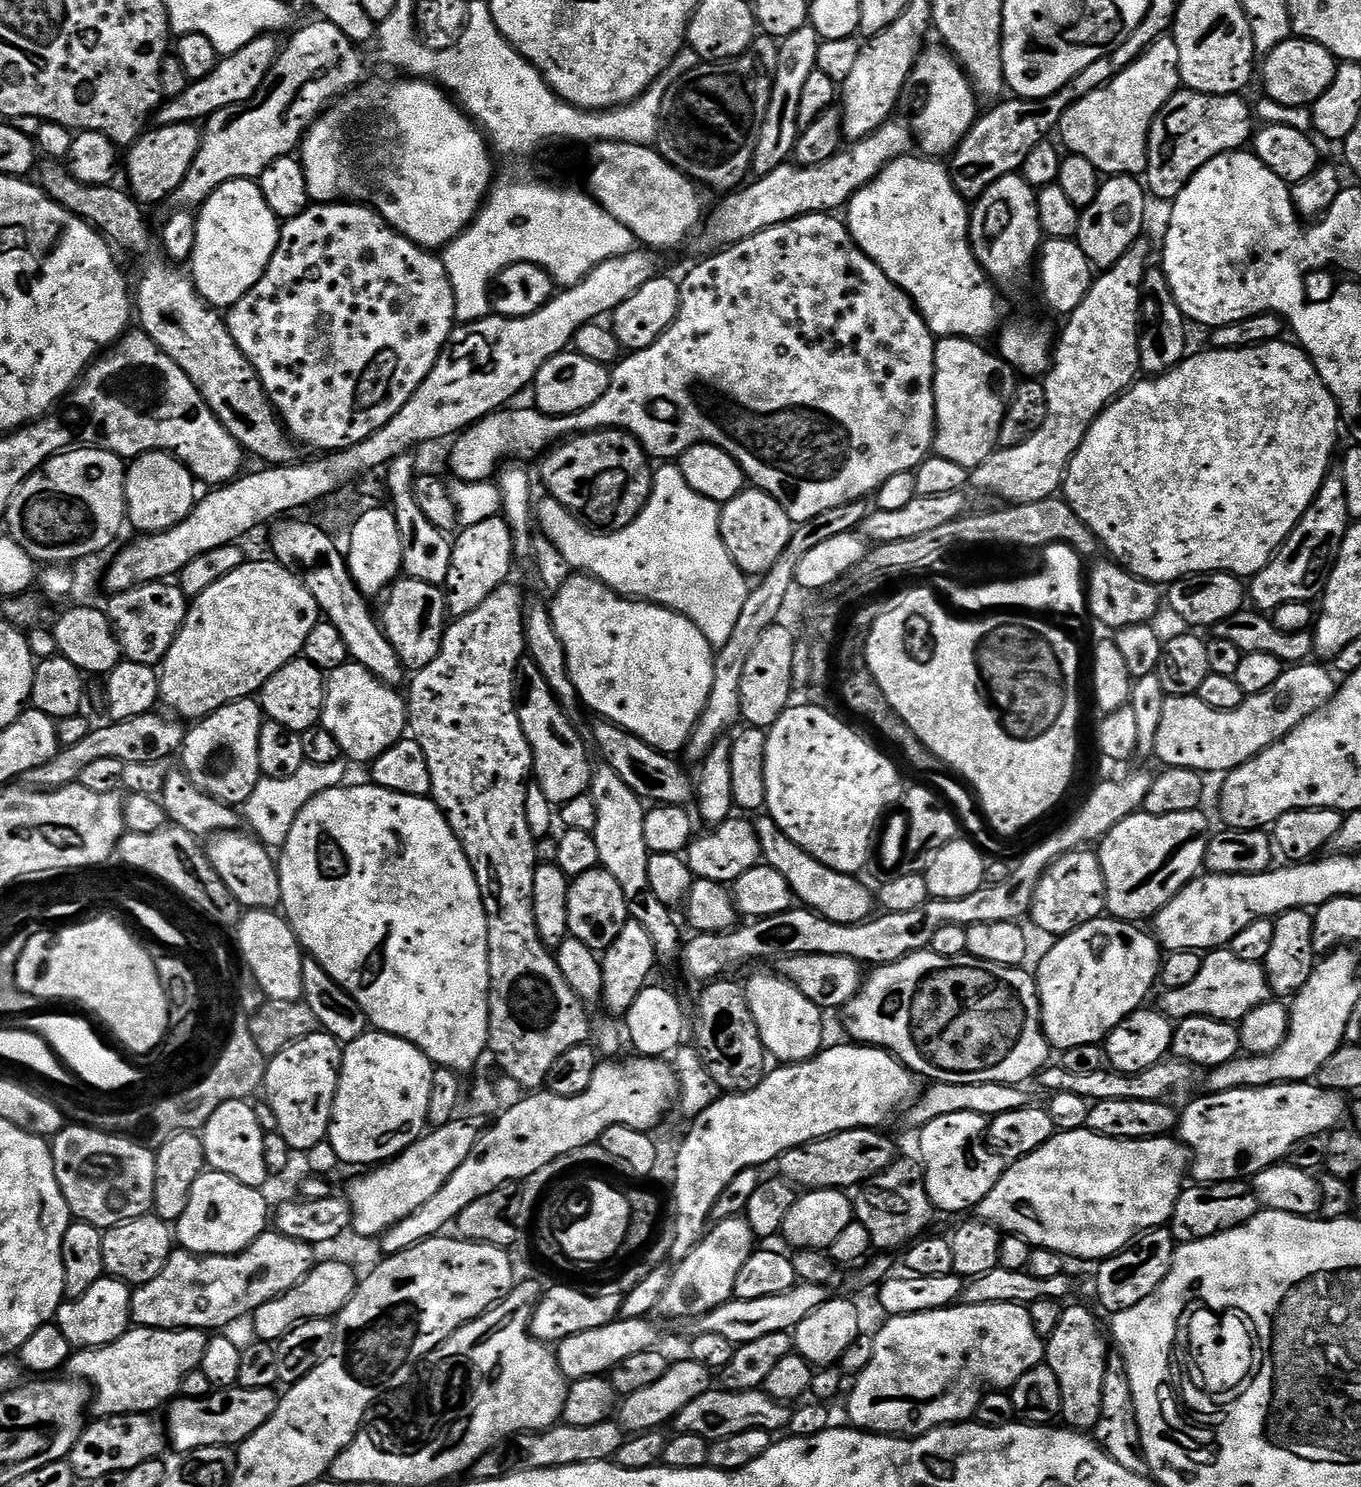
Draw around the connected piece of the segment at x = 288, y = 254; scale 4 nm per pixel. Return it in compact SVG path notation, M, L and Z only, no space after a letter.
M360 202L316 204L298 214L298 218L283 221L280 241L262 278L237 304L232 305L226 319L230 334L234 334L238 350L242 350L242 354L246 354L246 358L254 366L270 402L276 407L276 413L284 422L288 435L297 445L309 444L312 448L321 448L319 451L324 454L354 446L382 430L382 426L386 426L386 422L390 422L390 418L394 418L394 414L398 414L398 410L406 406L414 390L418 390L418 386L428 377L453 328L458 324L454 290L446 274L443 259L435 251L419 248L413 240L395 232L375 208Z

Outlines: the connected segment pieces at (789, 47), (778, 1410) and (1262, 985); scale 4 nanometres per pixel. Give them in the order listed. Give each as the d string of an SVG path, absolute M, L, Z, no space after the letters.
M806 26L783 37L779 45L780 61L772 77L770 106L766 110L762 134L758 138L758 146L752 159L752 172L757 177L770 174L770 170L778 170L778 166L789 163L796 151L796 139L802 131L798 122L798 102L802 102L802 86L806 86L806 78L810 78L810 74L816 71L816 55L820 42L820 35L812 27Z
M713 1386L706 1394L694 1398L694 1402L682 1406L682 1410L675 1418L674 1428L676 1432L698 1434L710 1442L731 1438L733 1434L742 1434L746 1430L766 1430L780 1434L787 1429L792 1414L793 1409L785 1401L775 1400L763 1388L731 1392L727 1386Z
M1227 947L1209 951L1204 956L1202 970L1198 970L1194 982L1181 988L1167 989L1163 994L1165 996L1158 1003L1159 1011L1173 1022L1195 1016L1238 1022L1246 1018L1250 1010L1273 999L1272 987L1268 985L1263 964L1242 962L1242 958L1238 958L1238 954L1234 954Z

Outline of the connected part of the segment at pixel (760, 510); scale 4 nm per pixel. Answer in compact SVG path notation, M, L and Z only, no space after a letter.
M755 486L739 492L720 509L720 533L726 550L735 564L752 578L768 572L770 566L782 558L782 550L786 550L793 531L793 522L784 507L768 492L761 492Z

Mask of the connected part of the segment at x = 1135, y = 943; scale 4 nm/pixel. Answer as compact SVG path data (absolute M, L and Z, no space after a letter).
M1101 918L1091 920L1082 926L1078 926L1078 930L1068 932L1065 936L1059 937L1055 941L1056 944L1044 957L1040 960L1040 965L1034 968L1036 978L1036 990L1040 993L1040 1021L1044 1027L1044 1036L1047 1038L1049 1045L1053 1049L1060 1048L1061 1053L1070 1051L1074 1046L1090 1046L1091 1044L1100 1044L1108 1039L1108 1036L1124 1021L1130 1013L1136 1011L1145 1003L1144 1000L1148 996L1148 991L1152 987L1157 987L1160 978L1160 966L1162 963L1162 949L1156 942L1156 937L1151 931L1143 932L1143 927L1137 926L1135 923L1127 920L1114 920L1111 918Z

